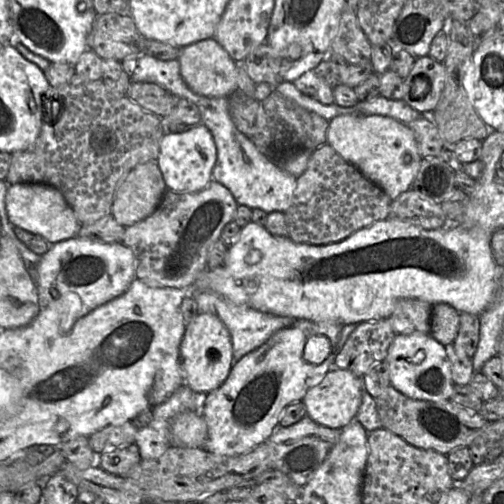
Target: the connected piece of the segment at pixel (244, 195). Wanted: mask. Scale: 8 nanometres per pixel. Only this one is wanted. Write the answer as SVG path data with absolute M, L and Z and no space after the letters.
M193 95L191 102L198 107L201 123L211 132L217 148L217 160L212 172L213 180L226 187L238 205L251 209L259 208L267 214L275 211L285 213L291 205L297 178L284 171L276 160L264 155L237 129L229 113L227 98Z

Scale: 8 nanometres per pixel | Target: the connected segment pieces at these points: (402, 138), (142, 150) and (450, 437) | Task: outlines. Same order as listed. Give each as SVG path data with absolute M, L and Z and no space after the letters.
M336 116L329 121L327 142L342 158L378 185L392 201L411 189L422 161L411 128L387 116Z
M75 74L69 83L60 87L50 87L44 95L42 105L42 127L40 134L32 146L26 150L18 151L12 154L11 165L5 180L9 185L17 183L41 183L53 186L62 193L67 203L72 207L81 225L92 224L105 216L111 215L115 193L134 167L147 162L157 161L160 143L165 133L165 125L161 118L143 110L128 96L116 96L105 86L102 79L90 81Z
M392 385L386 387L375 400L383 427L412 446L434 450L444 455L456 448L468 447L490 423L477 411L468 410L451 399L437 402L412 399Z

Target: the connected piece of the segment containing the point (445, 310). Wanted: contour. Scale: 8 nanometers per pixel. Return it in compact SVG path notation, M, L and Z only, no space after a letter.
M445 303L433 304L430 335L444 346L454 342L460 324L460 312Z

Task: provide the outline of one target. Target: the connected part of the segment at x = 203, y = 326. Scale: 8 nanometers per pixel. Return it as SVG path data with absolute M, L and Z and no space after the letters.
M198 313L186 323L179 351L185 385L201 395L220 387L234 364L230 333L224 323L210 313Z

